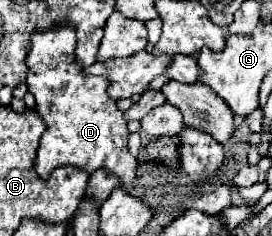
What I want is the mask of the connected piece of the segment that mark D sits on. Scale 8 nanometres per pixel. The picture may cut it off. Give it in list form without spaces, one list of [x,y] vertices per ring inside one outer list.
[[[68,21],[32,35],[32,49],[26,61],[26,83],[28,91],[36,97],[36,109],[40,117],[46,121],[46,131],[40,139],[34,169],[40,177],[48,177],[58,165],[74,165],[88,173],[104,167],[114,175],[120,175],[126,191],[132,191],[138,161],[128,151],[128,129],[124,113],[106,93],[112,81],[104,75],[84,75],[84,65],[74,57],[74,47],[76,27]]]

